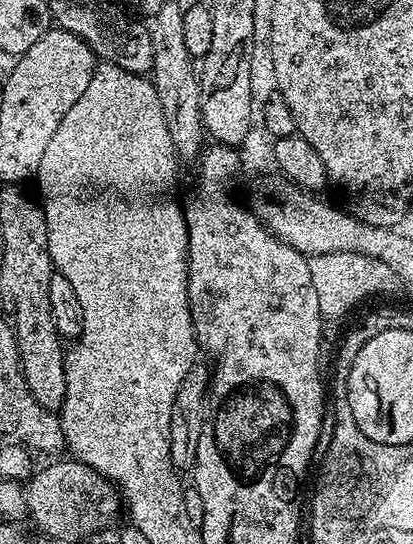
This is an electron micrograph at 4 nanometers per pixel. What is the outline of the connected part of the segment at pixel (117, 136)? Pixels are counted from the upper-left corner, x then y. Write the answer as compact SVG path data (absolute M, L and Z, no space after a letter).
M100 62L93 73L93 81L85 88L85 93L73 104L73 109L61 117L61 125L57 125L57 133L53 133L53 141L45 148L41 156L41 165L37 176L41 206L45 213L47 226L47 248L52 268L73 284L73 290L81 300L81 310L85 319L83 331L78 339L66 348L65 361L65 401L57 414L63 430L63 442L66 450L72 451L78 462L92 467L106 479L110 479L123 492L127 483L135 479L135 475L143 475L143 471L151 471L155 479L181 479L180 472L175 470L169 453L169 421L173 417L173 397L177 397L177 389L181 389L181 381L185 381L185 373L196 366L195 354L201 348L195 337L195 326L191 320L189 297L187 296L187 236L189 220L181 203L175 200L171 186L175 183L175 163L177 156L173 149L173 141L169 141L169 129L165 125L165 113L161 113L161 101L157 101L155 87L150 78L134 75L112 63Z

